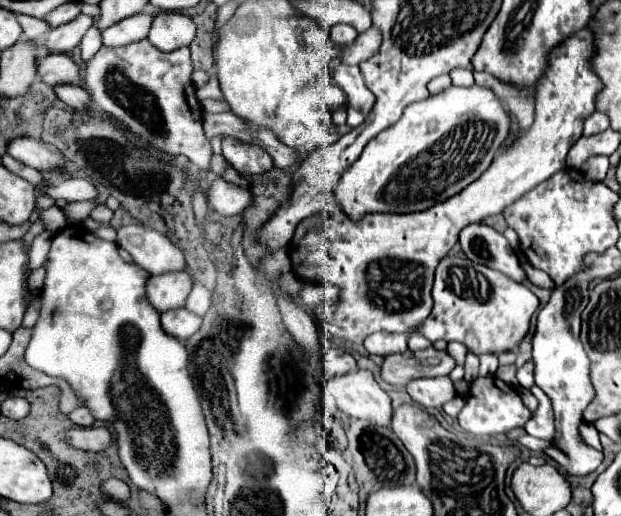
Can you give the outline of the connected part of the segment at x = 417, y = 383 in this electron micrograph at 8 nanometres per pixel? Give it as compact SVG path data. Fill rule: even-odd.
M449 377L415 379L407 385L407 393L423 409L431 409L431 407L439 409L455 397L455 389L453 389L453 383Z

